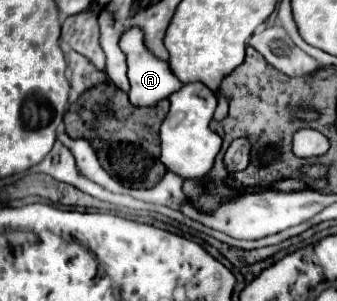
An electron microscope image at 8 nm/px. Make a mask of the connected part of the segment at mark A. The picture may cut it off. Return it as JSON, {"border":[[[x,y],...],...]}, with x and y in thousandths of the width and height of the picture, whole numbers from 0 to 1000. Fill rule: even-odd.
{"border":[[[386,90],[356,116],[356,163],[374,183],[374,216],[380,216],[380,262],[386,262],[386,342],[398,355],[451,355],[481,329],[499,329],[516,302],[528,302],[540,289],[540,276],[528,269],[528,256],[516,256],[499,203],[481,203],[469,189],[457,189],[433,150],[427,150],[427,110],[409,90]]]}

